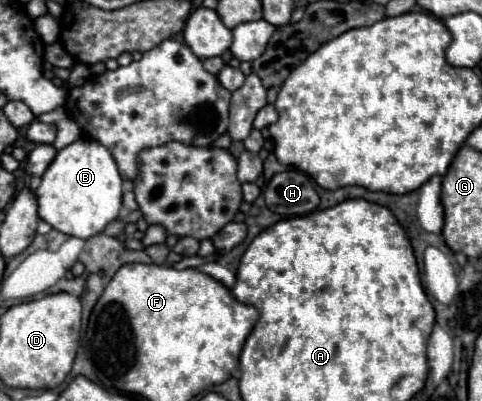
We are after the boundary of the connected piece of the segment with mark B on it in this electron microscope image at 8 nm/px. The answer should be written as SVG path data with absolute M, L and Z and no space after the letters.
M79 138L57 150L37 188L39 216L55 230L83 240L103 232L103 228L119 216L121 198L123 178L119 176L117 164L105 146L91 138Z

